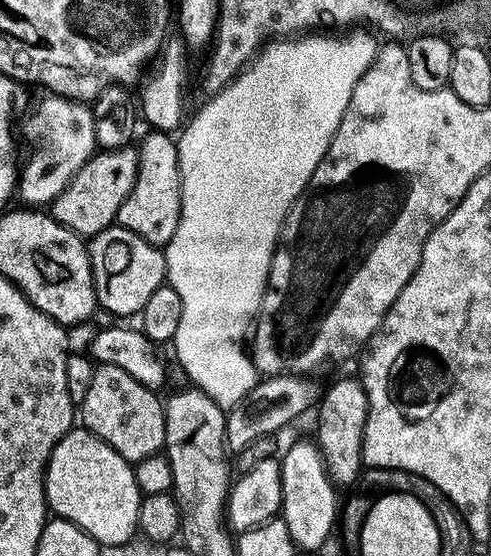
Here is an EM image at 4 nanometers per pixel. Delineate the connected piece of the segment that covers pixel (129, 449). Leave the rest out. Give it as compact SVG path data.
M101 364L95 369L92 381L88 384L88 393L82 400L82 424L87 431L93 432L102 442L109 444L123 460L135 466L151 456L161 455L167 442L167 418L165 416L165 401L156 397L153 389L147 388L142 382L130 378L126 370L118 370L113 364Z

